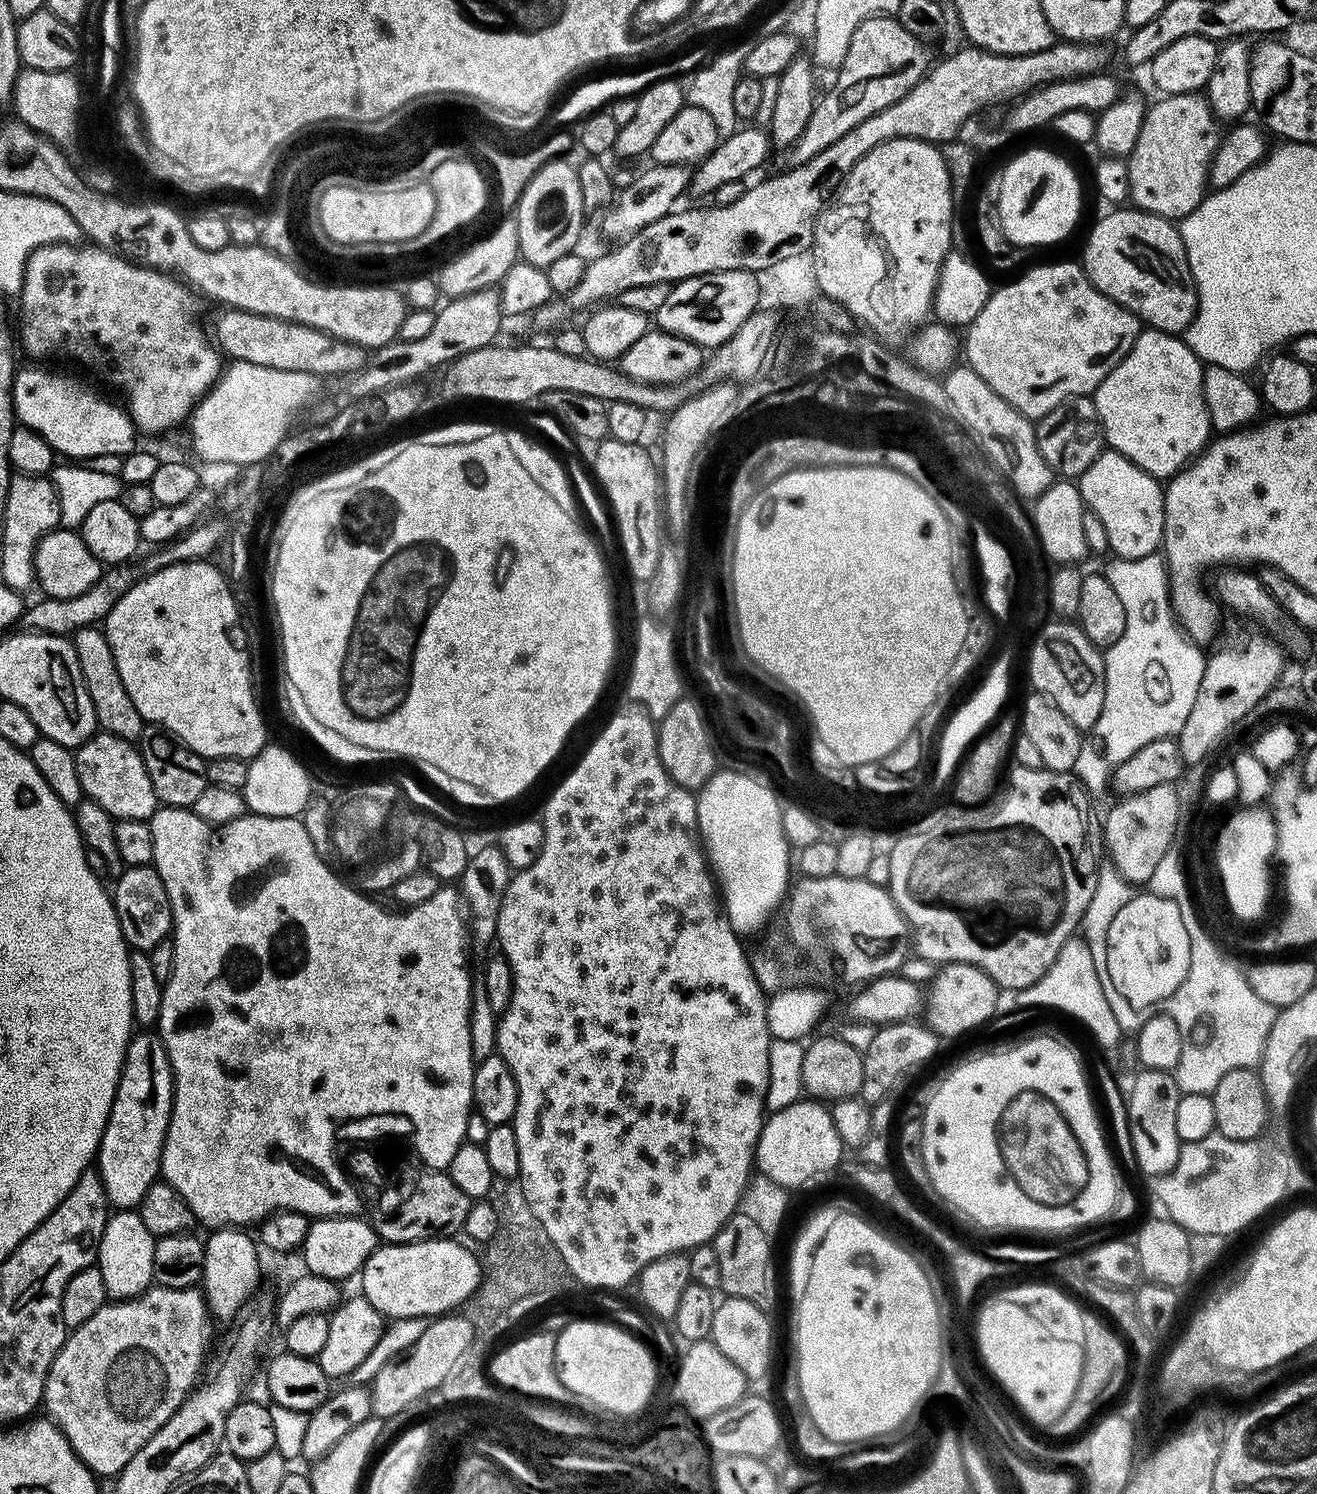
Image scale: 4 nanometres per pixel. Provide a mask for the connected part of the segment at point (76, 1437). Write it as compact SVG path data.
M153 1286L142 1295L135 1296L133 1300L118 1300L104 1304L102 1310L98 1310L98 1314L94 1314L94 1318L87 1319L86 1322L82 1322L82 1326L73 1328L67 1333L62 1350L58 1350L58 1354L50 1366L50 1374L46 1374L42 1408L43 1411L48 1411L45 1412L47 1419L59 1426L62 1434L70 1442L74 1454L78 1454L80 1461L93 1474L100 1478L103 1476L116 1477L124 1469L126 1462L130 1462L130 1458L134 1458L134 1454L138 1454L138 1450L142 1450L142 1446L146 1446L146 1442L150 1442L153 1434L180 1409L182 1402L201 1379L200 1371L204 1368L204 1355L207 1354L208 1343L212 1340L212 1324L214 1325L214 1320L208 1310L208 1301L204 1299L203 1291L199 1287L174 1290L173 1288Z

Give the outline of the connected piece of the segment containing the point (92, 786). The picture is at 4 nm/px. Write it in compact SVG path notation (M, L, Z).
M97 731L82 747L75 749L78 772L78 782L87 799L98 802L102 810L106 810L116 820L146 820L151 821L156 813L158 801L154 794L154 785L150 782L150 774L146 774L146 762L142 762L139 747L131 740L123 740L112 733Z

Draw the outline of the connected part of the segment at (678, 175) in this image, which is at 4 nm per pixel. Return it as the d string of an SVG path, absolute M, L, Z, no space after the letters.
M657 164L644 171L641 175L635 175L630 186L621 189L617 196L601 213L600 228L604 235L613 240L626 240L645 228L658 218L664 217L673 211L674 202L682 192L689 189L692 181L693 169L687 164Z

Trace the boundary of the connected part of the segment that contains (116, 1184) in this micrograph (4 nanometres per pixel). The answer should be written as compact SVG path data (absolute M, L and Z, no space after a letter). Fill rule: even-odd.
M137 1031L128 1042L120 1081L98 1153L102 1186L113 1209L139 1209L146 1190L156 1183L160 1176L160 1159L171 1117L172 1067L166 1046L155 1031Z

